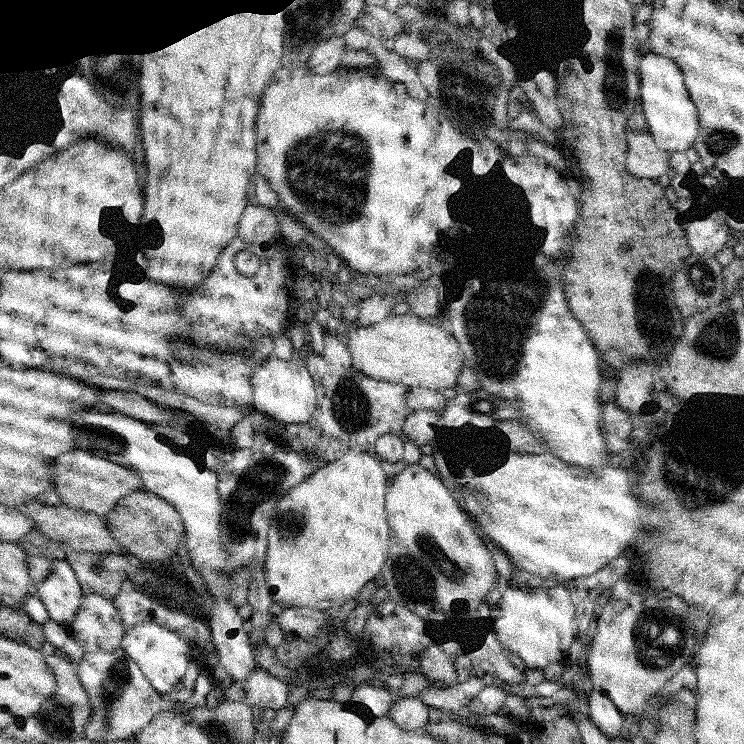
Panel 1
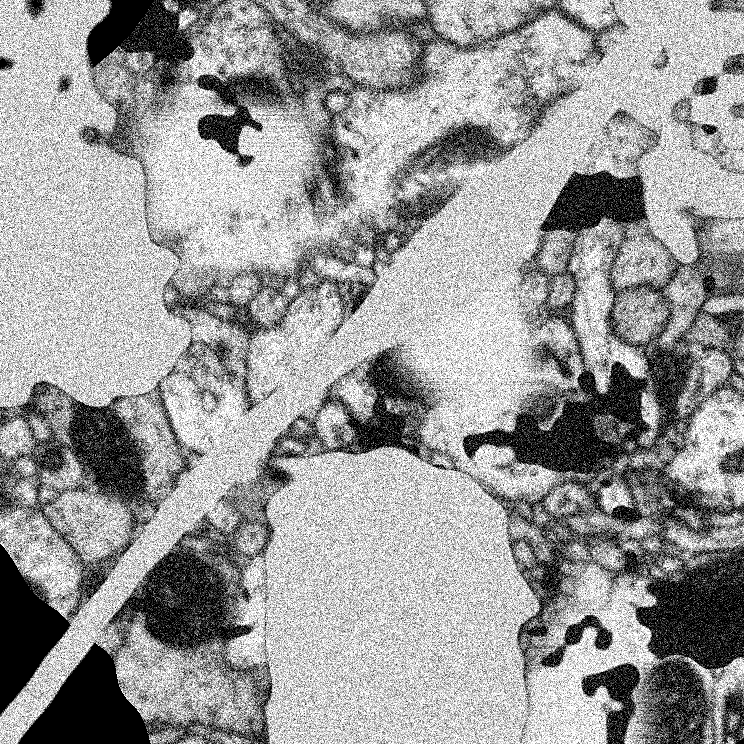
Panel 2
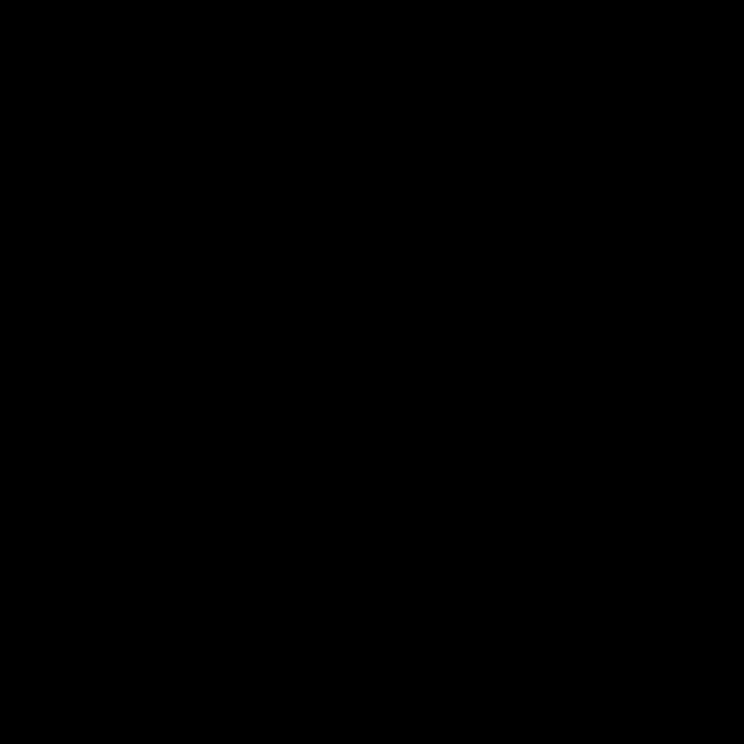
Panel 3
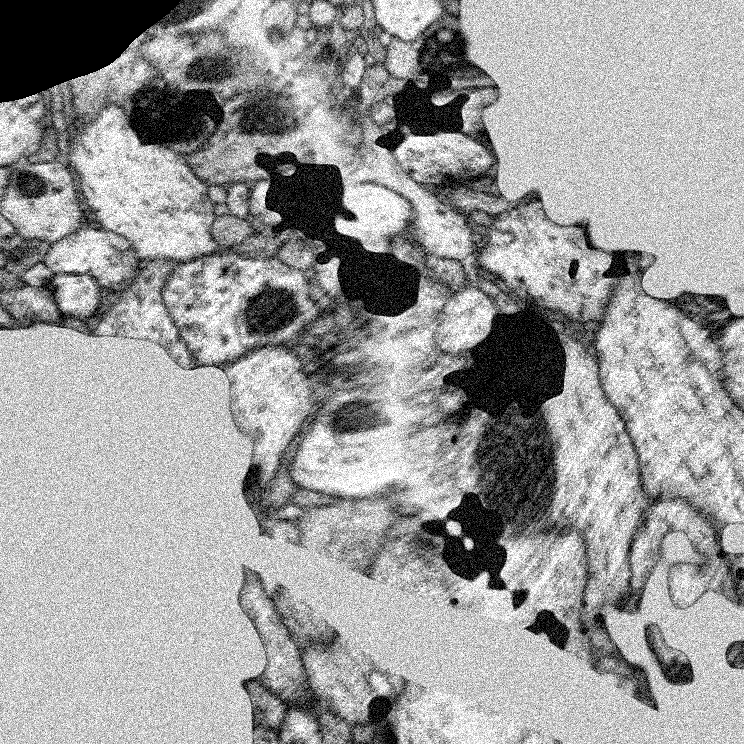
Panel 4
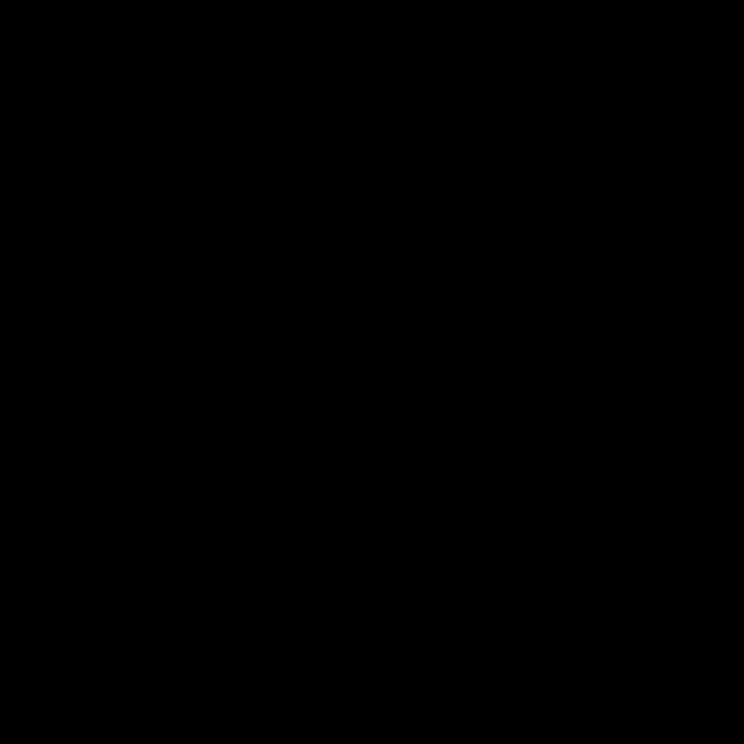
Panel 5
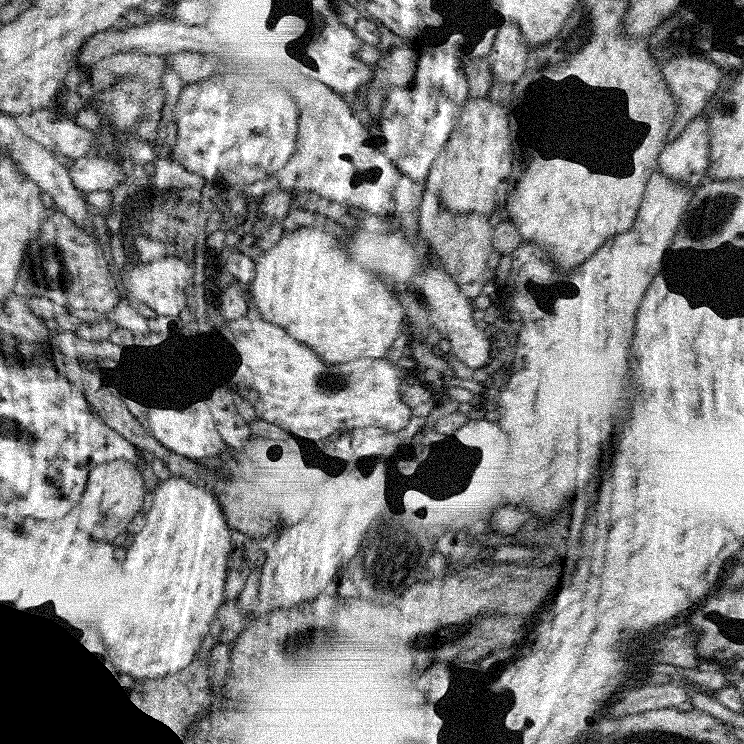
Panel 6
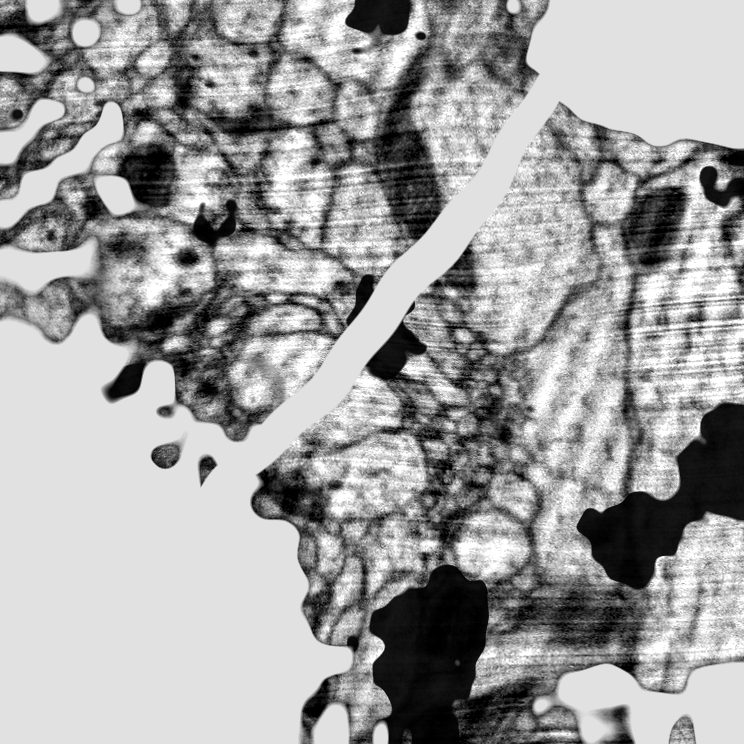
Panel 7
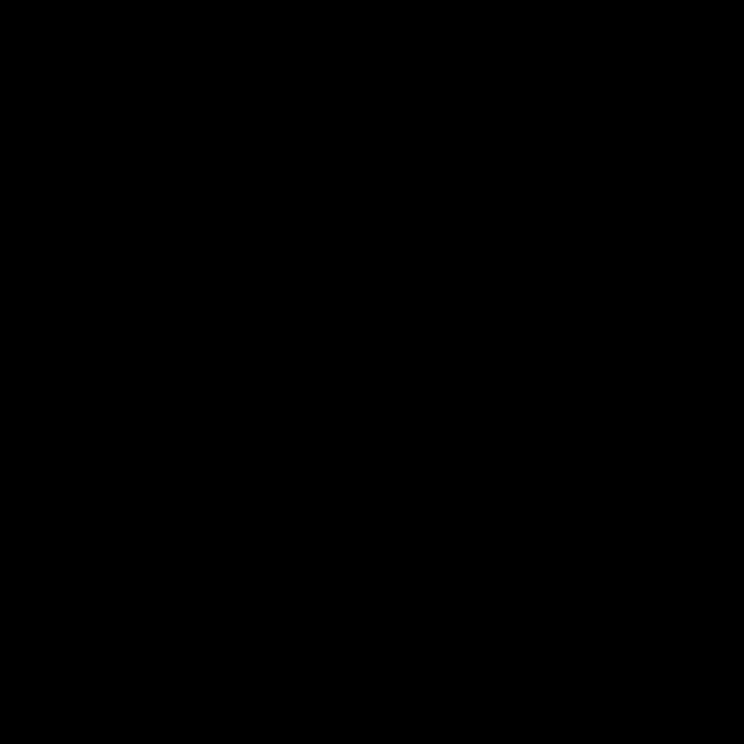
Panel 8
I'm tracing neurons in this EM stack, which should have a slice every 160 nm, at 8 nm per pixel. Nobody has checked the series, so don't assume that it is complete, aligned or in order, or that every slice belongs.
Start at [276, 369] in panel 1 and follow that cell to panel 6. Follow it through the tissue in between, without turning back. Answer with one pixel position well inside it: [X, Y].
[388, 256]

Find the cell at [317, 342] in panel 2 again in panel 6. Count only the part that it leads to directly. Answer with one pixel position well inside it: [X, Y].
[303, 560]

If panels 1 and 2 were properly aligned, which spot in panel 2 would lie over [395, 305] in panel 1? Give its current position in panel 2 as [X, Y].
[285, 283]

